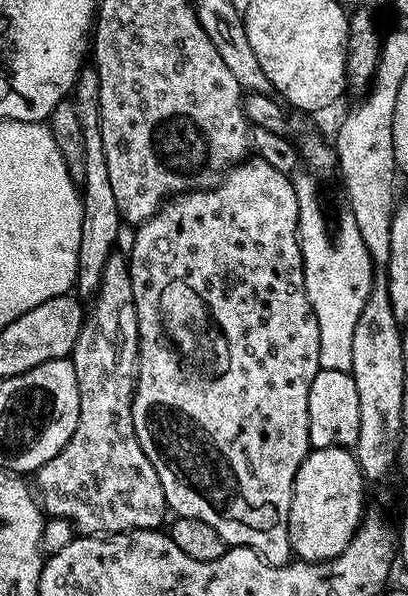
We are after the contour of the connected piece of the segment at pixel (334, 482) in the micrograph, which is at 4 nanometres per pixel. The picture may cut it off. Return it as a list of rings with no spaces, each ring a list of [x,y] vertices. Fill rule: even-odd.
[[[328,447],[318,451],[310,450],[299,465],[299,473],[293,482],[293,496],[289,510],[289,550],[298,560],[307,563],[322,563],[339,557],[351,541],[357,527],[366,514],[365,487],[367,480],[361,474],[357,456],[348,447]]]

